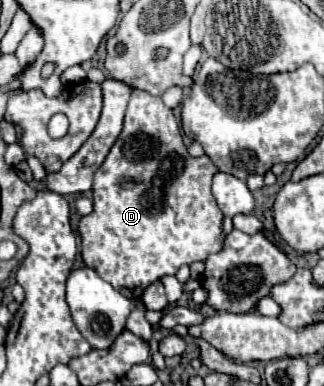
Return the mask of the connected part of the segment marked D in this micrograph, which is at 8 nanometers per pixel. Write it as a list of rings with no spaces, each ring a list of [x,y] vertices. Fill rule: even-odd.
[[[134,90],[126,110],[124,130],[94,176],[94,212],[84,216],[78,226],[84,264],[128,298],[140,298],[142,292],[162,276],[174,276],[180,266],[206,260],[208,254],[218,252],[224,242],[224,216],[210,192],[216,170],[208,156],[192,158],[188,154],[174,112],[162,98]]]

